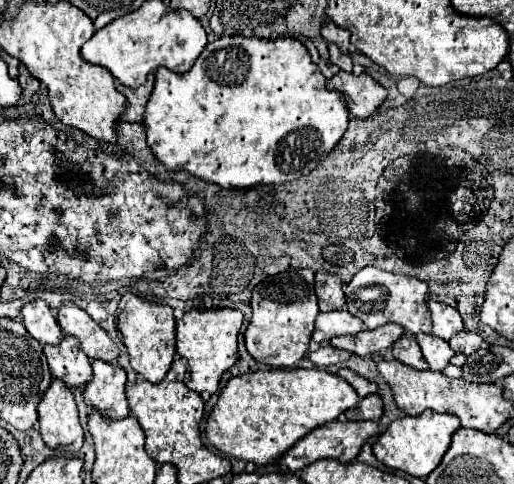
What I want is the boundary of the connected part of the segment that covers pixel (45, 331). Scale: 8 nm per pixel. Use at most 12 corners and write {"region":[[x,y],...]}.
{"region":[[44,300],[22,308],[26,330],[40,344],[60,344],[64,332]]}

